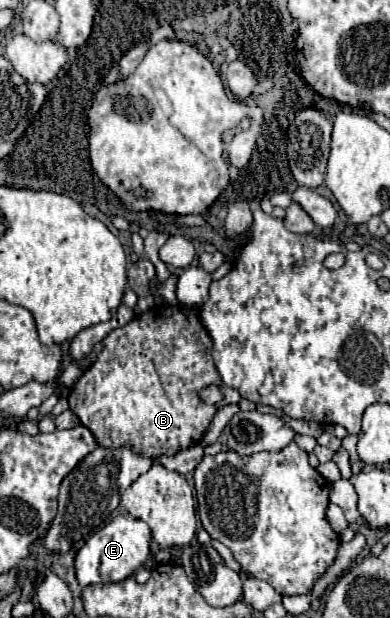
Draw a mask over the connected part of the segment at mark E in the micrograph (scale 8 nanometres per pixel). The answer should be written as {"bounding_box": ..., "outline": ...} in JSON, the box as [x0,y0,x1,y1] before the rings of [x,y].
{"bounding_box":[74,516,150,586],"outline":[[[114,516],[104,528],[92,534],[86,544],[76,552],[74,568],[80,586],[110,584],[132,576],[150,554],[150,528],[146,522],[130,516]]]}

